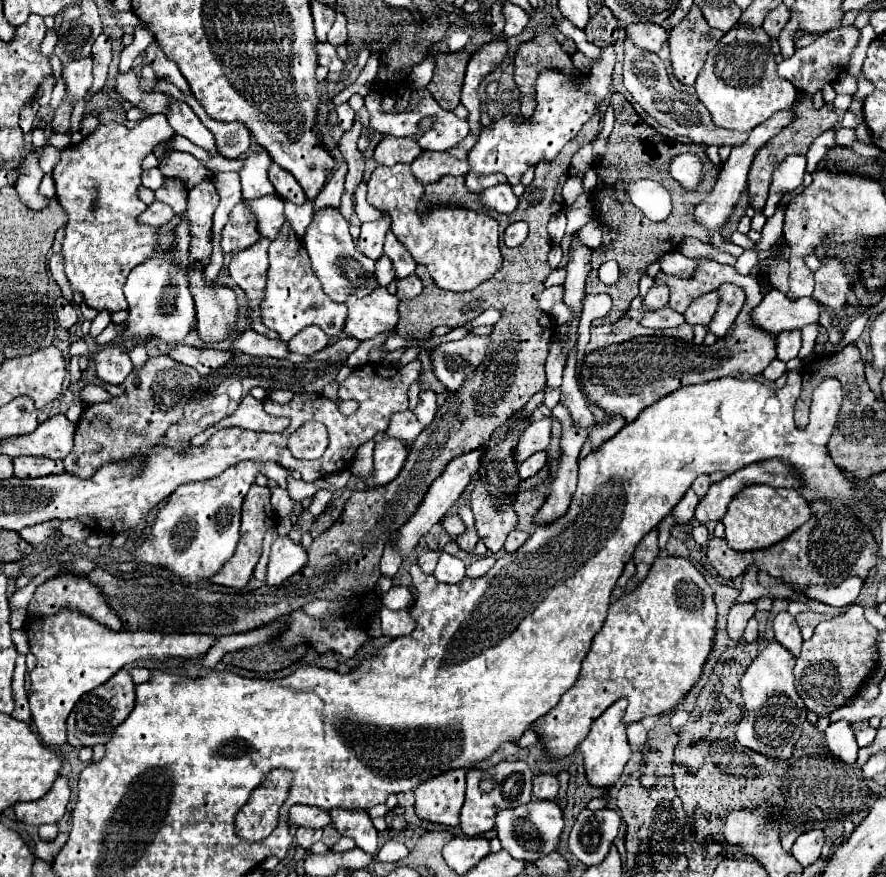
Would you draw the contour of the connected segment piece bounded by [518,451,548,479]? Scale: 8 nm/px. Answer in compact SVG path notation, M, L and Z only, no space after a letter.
M538 451L538 453L534 453L532 457L528 457L528 459L518 467L520 479L528 479L528 477L536 475L536 473L546 465L546 459L548 459L548 453L546 453L546 451Z

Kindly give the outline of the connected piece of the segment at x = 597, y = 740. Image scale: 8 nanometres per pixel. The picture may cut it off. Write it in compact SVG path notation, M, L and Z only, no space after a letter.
M618 699L616 703L612 703L590 727L588 735L582 739L580 743L580 751L584 755L584 767L586 767L586 777L590 785L596 787L610 787L618 781L618 777L622 775L622 769L626 765L626 761L632 755L628 737L626 737L626 725L622 721L624 711L626 711L628 699Z

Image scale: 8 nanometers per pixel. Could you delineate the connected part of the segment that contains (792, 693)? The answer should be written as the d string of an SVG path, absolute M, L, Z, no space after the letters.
M772 641L746 669L740 683L744 717L736 729L736 739L740 745L780 759L788 759L792 755L792 747L802 733L800 725L806 721L806 707L794 689L794 663L796 657L778 641Z

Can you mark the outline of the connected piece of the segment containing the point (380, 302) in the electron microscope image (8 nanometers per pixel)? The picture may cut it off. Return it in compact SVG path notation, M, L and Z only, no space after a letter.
M384 287L374 289L366 297L350 295L346 299L346 307L348 319L342 331L360 341L382 331L394 331L398 323L398 297L390 295Z

